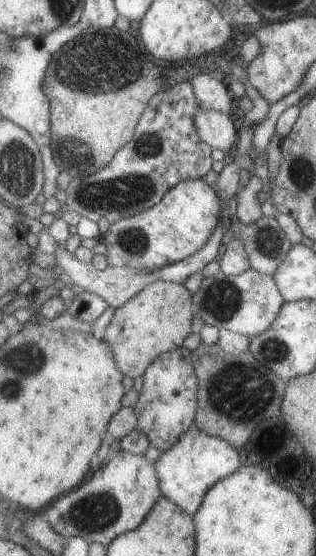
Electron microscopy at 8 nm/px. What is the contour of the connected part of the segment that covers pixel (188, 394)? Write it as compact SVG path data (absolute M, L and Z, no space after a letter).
M183 347L159 355L145 371L143 389L139 393L139 400L132 408L137 415L138 429L145 433L150 445L165 453L179 441L179 437L185 431L188 431L194 425L198 405L198 378L192 365L192 351Z

